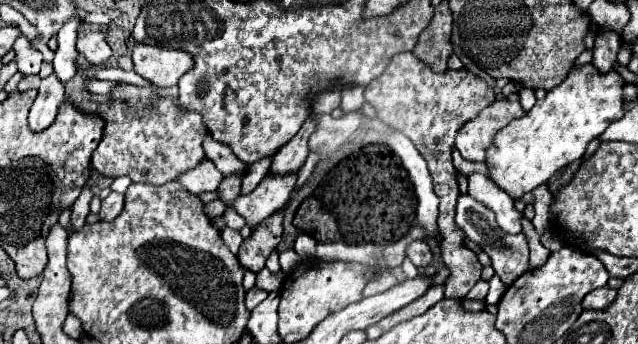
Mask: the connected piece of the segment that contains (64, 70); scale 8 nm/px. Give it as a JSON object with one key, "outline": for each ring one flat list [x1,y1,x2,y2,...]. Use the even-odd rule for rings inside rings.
{"outline":[[72,17,68,23,64,23,64,27,58,31,58,49,56,49,56,57,52,61,54,67,54,75,56,79,64,85,68,83,74,75,76,75,76,29,78,29,78,17]]}

